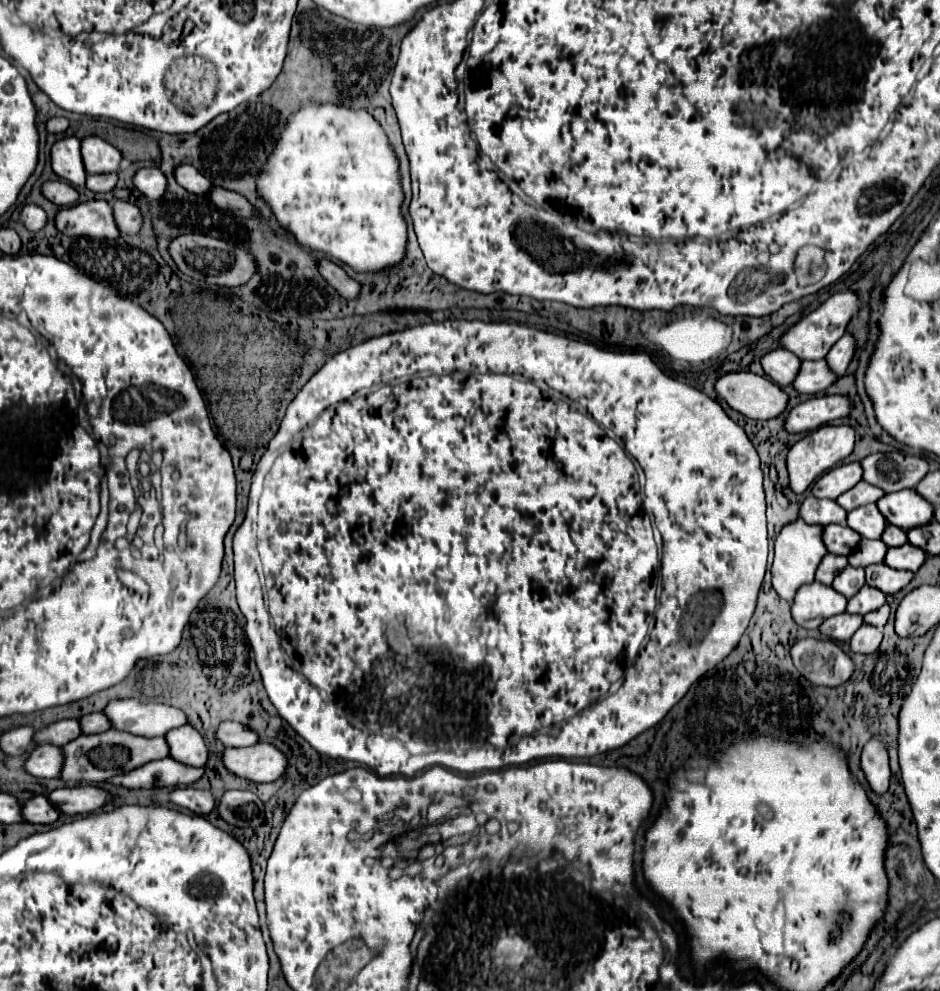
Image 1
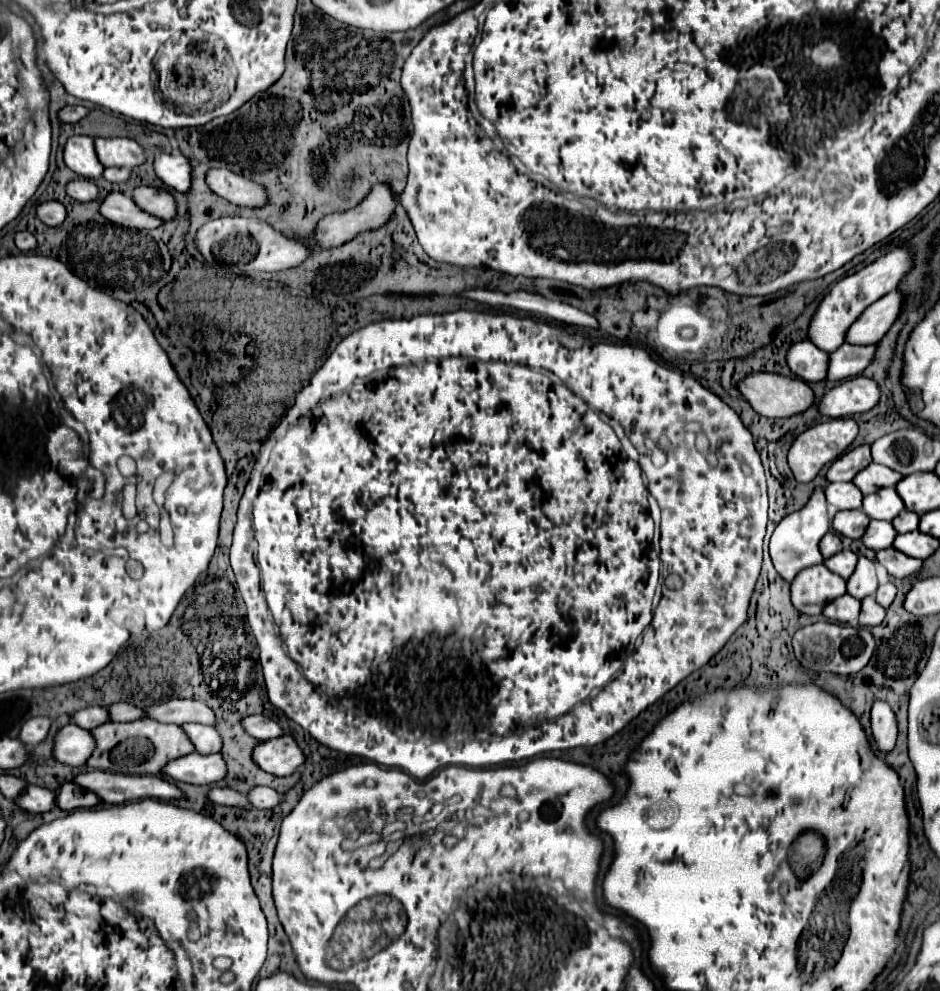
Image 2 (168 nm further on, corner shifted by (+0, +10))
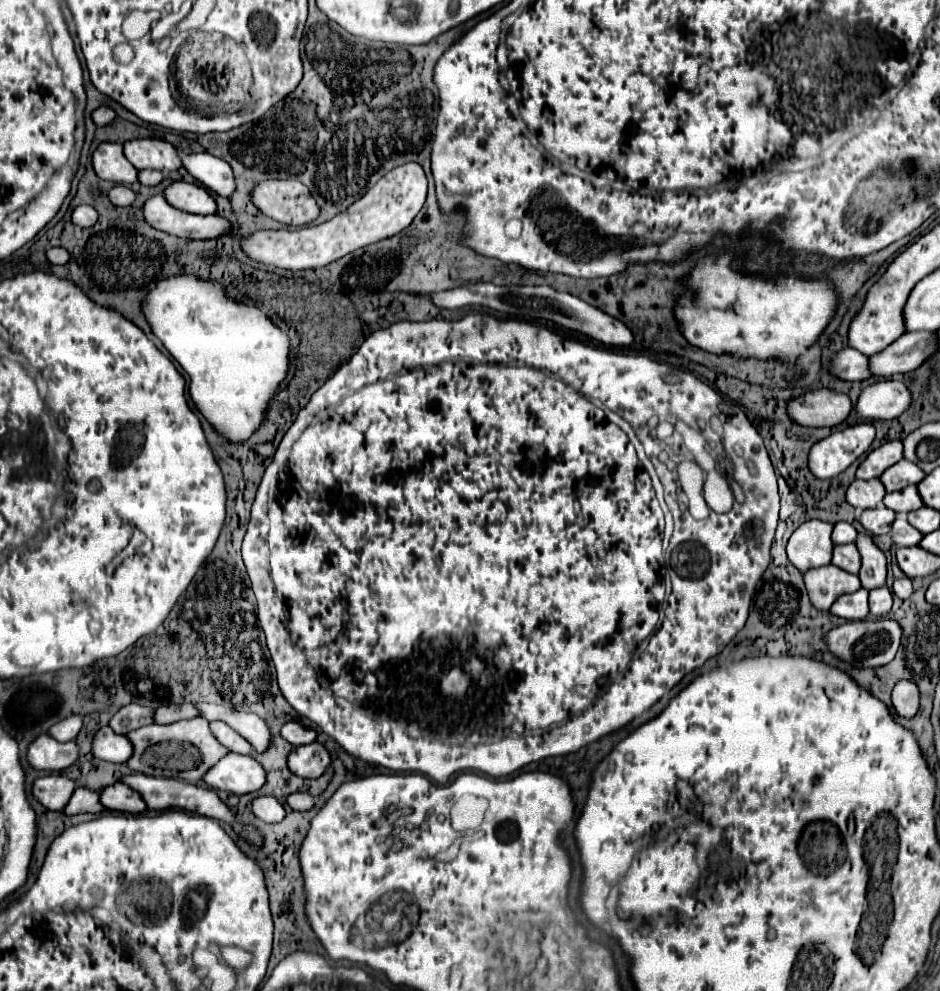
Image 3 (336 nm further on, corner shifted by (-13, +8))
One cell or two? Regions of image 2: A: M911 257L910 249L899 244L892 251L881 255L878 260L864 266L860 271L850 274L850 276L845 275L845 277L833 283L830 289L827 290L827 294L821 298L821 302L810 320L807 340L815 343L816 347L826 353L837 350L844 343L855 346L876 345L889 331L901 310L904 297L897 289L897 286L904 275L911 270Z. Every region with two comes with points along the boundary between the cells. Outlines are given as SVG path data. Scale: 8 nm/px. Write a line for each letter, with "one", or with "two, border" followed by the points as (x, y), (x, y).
A: two, border (896, 289), (892, 289), (870, 303), (857, 316), (844, 334), (845, 342)

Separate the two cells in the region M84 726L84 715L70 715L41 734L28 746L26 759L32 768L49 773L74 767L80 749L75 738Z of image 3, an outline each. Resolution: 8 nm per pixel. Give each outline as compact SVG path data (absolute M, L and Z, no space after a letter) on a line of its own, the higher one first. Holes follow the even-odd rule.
M70 715L68 718L60 720L59 723L55 723L55 725L48 730L48 733L55 740L70 742L77 738L83 726L84 715Z
M45 733L30 743L26 759L32 768L51 773L74 767L79 761L79 753L75 740L60 742Z

